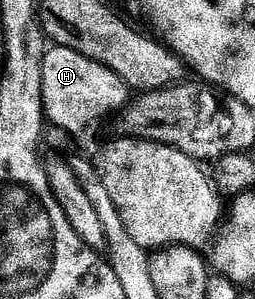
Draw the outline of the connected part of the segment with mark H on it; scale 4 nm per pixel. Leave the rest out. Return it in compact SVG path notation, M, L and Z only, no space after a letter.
M51 45L42 60L39 61L38 79L41 84L40 94L46 94L42 102L48 102L45 112L52 112L51 123L59 129L63 124L72 124L68 120L70 110L84 110L88 104L94 110L104 110L111 115L116 106L123 107L128 100L128 88L120 81L117 74L104 65L86 57L84 54L64 46Z

